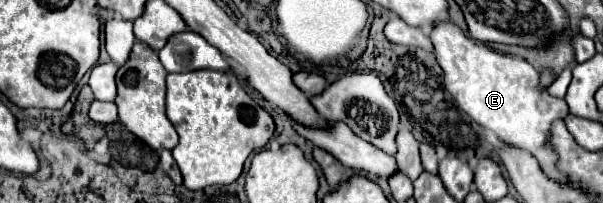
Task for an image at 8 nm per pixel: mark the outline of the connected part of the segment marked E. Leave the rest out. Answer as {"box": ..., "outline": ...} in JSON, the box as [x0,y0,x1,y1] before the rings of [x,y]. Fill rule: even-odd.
{"box":[431,23,569,181],"outline":[[[439,23],[431,31],[433,53],[443,69],[443,85],[473,121],[493,131],[505,145],[525,149],[537,157],[541,169],[553,181],[565,181],[565,173],[557,173],[557,153],[549,145],[549,129],[553,121],[565,119],[569,107],[563,99],[555,99],[539,83],[539,73],[523,59],[501,55],[467,37],[455,23]]]}

